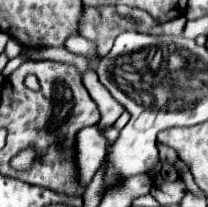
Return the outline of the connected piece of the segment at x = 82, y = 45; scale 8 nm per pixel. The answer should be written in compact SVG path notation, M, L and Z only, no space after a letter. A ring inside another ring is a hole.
M69 36L67 40L65 40L65 50L69 50L69 52L73 52L73 54L81 54L81 56L87 56L87 58L91 58L91 64L95 64L97 62L97 54L95 54L95 44L91 44L87 38L83 38L83 36Z

